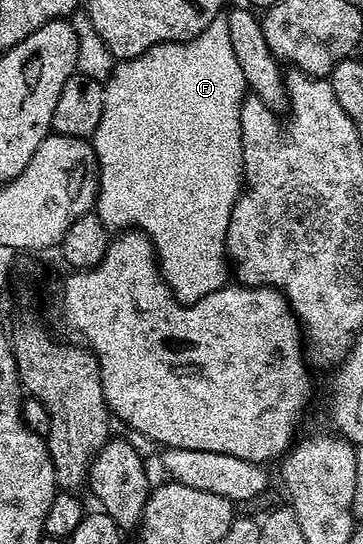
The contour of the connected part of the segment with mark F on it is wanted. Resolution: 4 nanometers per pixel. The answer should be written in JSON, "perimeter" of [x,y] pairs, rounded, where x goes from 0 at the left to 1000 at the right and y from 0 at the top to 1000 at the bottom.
{"perimeter":[[[609,29],[595,33],[545,66],[534,66],[523,74],[512,74],[510,77],[449,77],[424,88],[413,88],[402,96],[391,96],[380,103],[322,112],[309,129],[309,136],[300,138],[295,149],[284,153],[284,160],[287,182],[281,184],[281,221],[270,221],[270,235],[256,243],[248,256],[253,276],[264,281],[264,311],[270,314],[270,340],[264,344],[264,375],[259,390],[287,406],[287,414],[298,417],[300,425],[339,426],[366,419],[394,423],[397,432],[408,436],[416,458],[424,461],[424,482],[441,498],[441,509],[449,511],[452,520],[474,533],[474,542],[479,542],[485,553],[493,555],[496,561],[532,563],[537,555],[554,555],[559,548],[579,544],[579,537],[609,533],[631,513],[634,476],[623,465],[628,456],[623,426],[628,425],[628,414],[634,412],[639,384],[645,382],[650,369],[661,366],[661,351],[672,340],[672,289],[667,287],[667,272],[672,267],[667,265],[667,235],[661,233],[661,200],[667,199],[667,191],[678,178],[678,160],[672,154],[672,142],[667,140],[667,125],[656,125],[656,108],[645,103],[645,88],[634,88],[634,55],[628,51],[625,31]]]}

